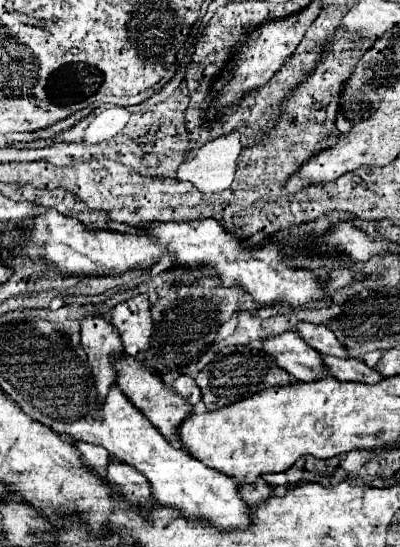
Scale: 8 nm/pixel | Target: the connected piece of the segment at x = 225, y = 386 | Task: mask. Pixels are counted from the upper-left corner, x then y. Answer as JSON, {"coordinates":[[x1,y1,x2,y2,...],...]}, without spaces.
{"coordinates":[[225,346,217,352,215,360,209,362,195,378,197,386,201,388,201,400,205,402,207,410,219,410,223,406,229,406,233,402,239,402,263,388,271,386,289,386,291,376,283,372,279,366,275,366,273,358,267,354,261,354,259,350,253,350,251,346]]}

